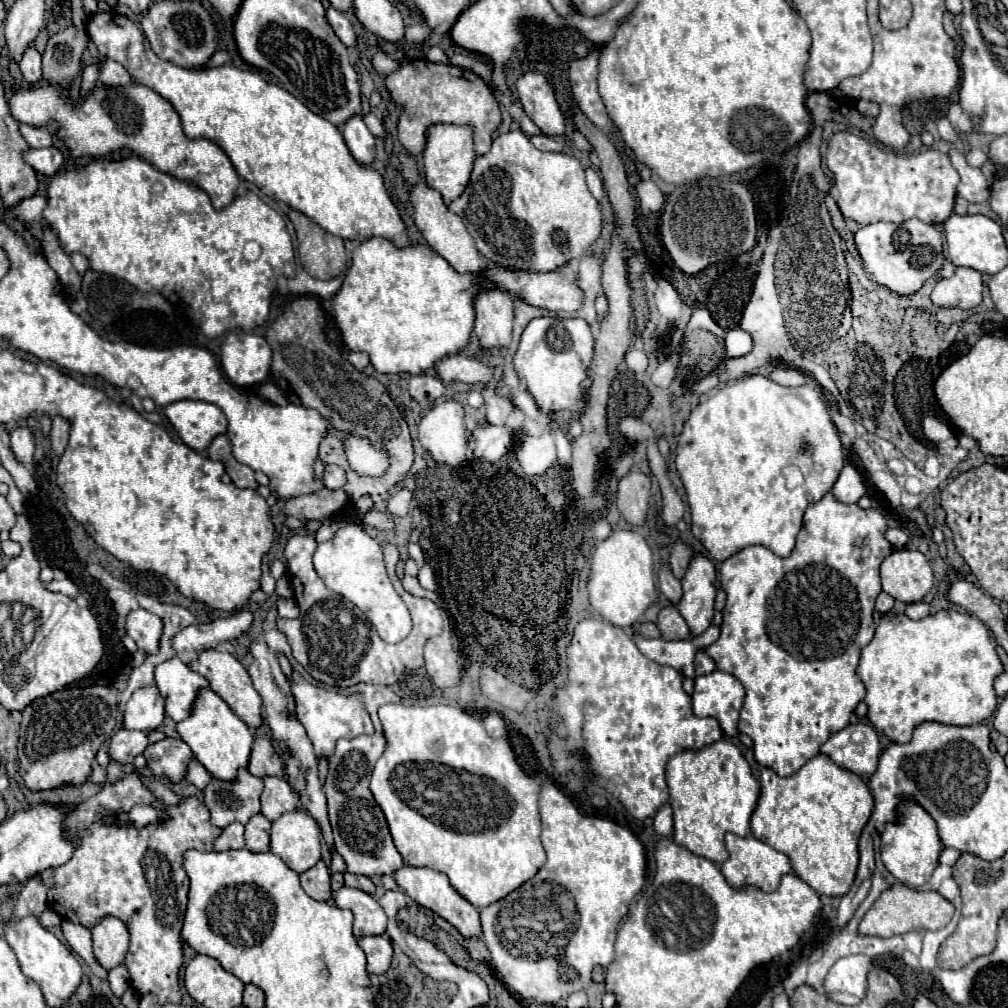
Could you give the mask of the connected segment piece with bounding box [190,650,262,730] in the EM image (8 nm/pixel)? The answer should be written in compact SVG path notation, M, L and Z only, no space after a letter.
M204 650L200 652L198 660L194 664L190 664L190 668L198 674L202 674L208 682L210 688L224 700L228 702L228 706L234 710L234 714L252 730L260 728L262 724L262 700L258 696L258 692L252 686L252 680L248 676L248 670L228 652L220 652L220 650Z

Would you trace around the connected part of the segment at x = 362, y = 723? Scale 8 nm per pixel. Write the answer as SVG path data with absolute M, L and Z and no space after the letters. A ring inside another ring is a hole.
M298 672L292 674L290 686L292 686L292 694L296 698L296 718L300 718L300 722L304 724L306 734L308 734L310 742L314 744L314 752L318 756L326 756L326 758L332 756L332 750L334 750L334 744L338 738L356 738L360 734L374 732L374 726L364 712L360 694L342 696L332 688L320 688L320 686L308 684Z

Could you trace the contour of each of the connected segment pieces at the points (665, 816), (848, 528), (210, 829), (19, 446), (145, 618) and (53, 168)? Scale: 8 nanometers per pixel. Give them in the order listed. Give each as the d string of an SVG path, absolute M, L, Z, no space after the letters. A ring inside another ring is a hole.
M664 806L656 816L654 816L654 830L660 834L660 836L666 836L670 838L674 828L672 828L672 812L670 812L670 806Z
M826 494L822 500L810 504L804 512L804 520L802 520L802 528L798 532L796 538L796 548L792 550L792 554L788 558L780 558L776 556L772 550L768 550L766 546L748 546L744 550L740 550L738 554L734 554L732 558L722 562L720 568L720 582L722 588L726 590L728 598L726 598L726 608L722 610L724 614L724 622L722 622L722 632L720 638L706 646L704 652L716 662L716 668L722 672L728 672L732 676L736 676L744 690L746 690L746 698L740 710L740 718L738 718L738 730L742 734L748 734L754 740L754 756L762 766L770 766L776 774L780 776L790 776L796 770L800 770L810 758L814 758L820 752L820 746L838 730L842 730L844 726L850 724L850 714L854 712L854 708L858 706L860 700L864 700L864 684L860 682L860 678L856 676L856 666L860 660L860 652L862 648L874 638L874 620L872 620L872 612L874 612L874 600L880 594L880 564L882 560L892 552L890 542L884 538L886 532L886 518L880 510L862 510L858 504L842 504L838 502L832 494Z
M136 772L84 800L68 818L68 834L78 832L80 846L70 862L44 870L40 878L44 878L48 886L48 908L66 920L92 928L92 922L96 922L96 918L104 918L104 914L124 918L130 930L126 964L132 988L138 994L154 992L164 1004L180 1004L180 930L190 886L188 874L182 868L182 856L190 848L212 852L214 840L222 834L222 830L210 822L208 808L196 798L184 798L180 806L166 806L168 818L162 824L146 828L118 828L114 822L100 820L104 812L130 810L136 804L162 804L142 784Z
M16 426L10 430L10 448L20 462L32 462L34 456L34 434L28 426Z
M138 608L128 614L126 618L126 632L134 638L140 650L148 654L156 654L160 650L160 636L162 636L164 622L156 614L150 614L144 608Z
M52 146L52 148L42 148L42 150L30 148L30 150L24 152L24 158L26 158L26 162L28 162L34 170L46 174L48 178L54 176L54 174L60 170L60 166L64 164L62 152L60 152L58 148L54 148L54 146Z

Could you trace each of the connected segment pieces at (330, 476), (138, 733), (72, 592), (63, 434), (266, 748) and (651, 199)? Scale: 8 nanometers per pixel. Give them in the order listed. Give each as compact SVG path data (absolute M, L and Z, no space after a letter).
M328 464L326 466L326 472L324 472L324 484L332 490L338 490L346 484L346 472L340 468L340 466L334 466L334 464Z
M120 728L112 734L110 740L110 758L122 762L122 764L132 764L134 758L138 754L144 752L144 748L148 746L148 734L142 730L128 730L128 728Z
M64 578L63 580L52 580L46 584L46 588L52 592L60 592L60 594L66 594L70 598L76 598L80 594L78 586L70 580L70 578Z
M56 416L52 420L52 430L50 430L50 438L52 438L52 448L54 452L60 456L68 444L68 436L70 436L70 422L62 416Z
M256 738L254 746L252 746L252 756L250 756L248 770L258 778L264 778L264 776L282 778L284 776L284 764L282 764L278 754L274 758L274 752L276 750L274 750L274 746L268 738Z
M652 180L640 182L636 186L636 192L638 192L638 200L640 200L642 218L648 218L650 214L662 210L662 206L664 206L664 194L660 192L660 188Z

